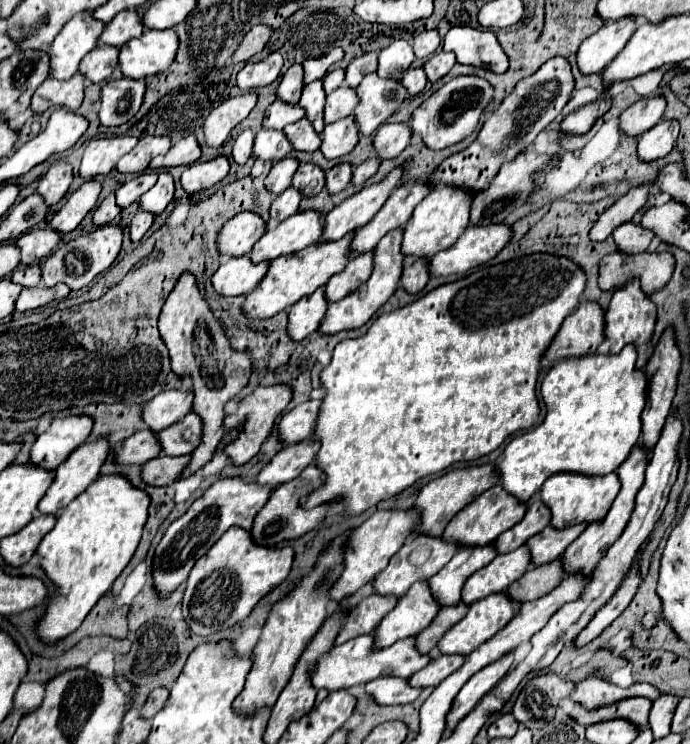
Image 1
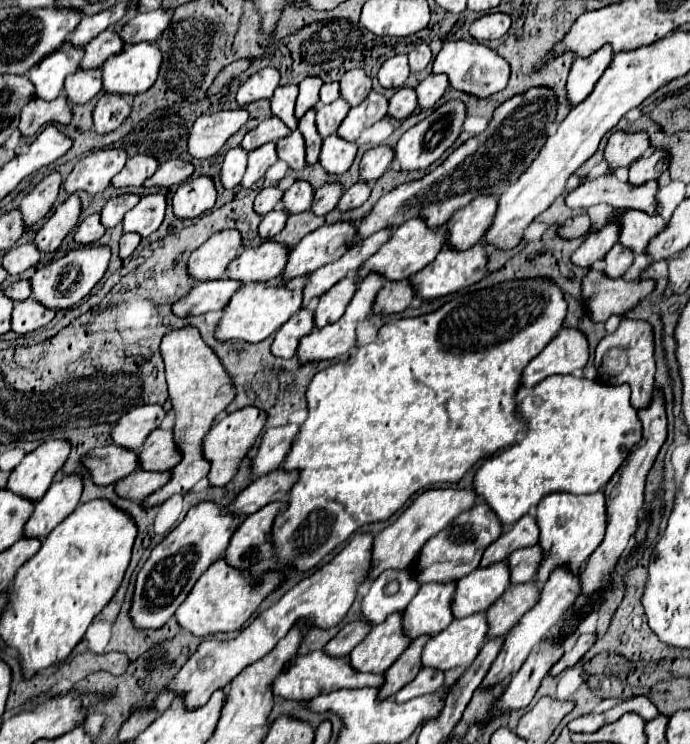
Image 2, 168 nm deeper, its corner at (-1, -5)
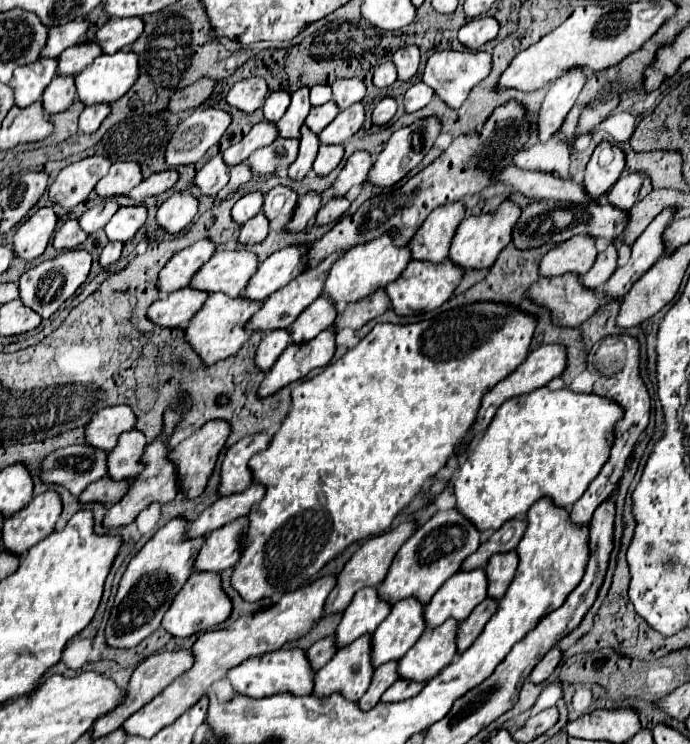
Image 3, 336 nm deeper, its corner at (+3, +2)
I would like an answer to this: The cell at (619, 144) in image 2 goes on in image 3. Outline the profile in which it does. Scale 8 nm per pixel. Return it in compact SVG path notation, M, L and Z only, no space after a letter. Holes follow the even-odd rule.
M608 142L596 146L584 172L584 190L592 202L598 202L616 184L624 164L624 152L618 146Z

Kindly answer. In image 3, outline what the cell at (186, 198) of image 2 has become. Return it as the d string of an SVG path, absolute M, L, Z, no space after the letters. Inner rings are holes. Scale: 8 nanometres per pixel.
M184 192L184 194L172 194L156 212L156 224L166 230L168 234L180 234L190 222L194 220L198 212L198 200Z

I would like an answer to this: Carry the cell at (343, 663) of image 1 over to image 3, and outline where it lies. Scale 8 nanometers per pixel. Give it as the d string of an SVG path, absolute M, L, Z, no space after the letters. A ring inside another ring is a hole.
M280 648L262 656L254 656L240 666L232 668L226 674L226 680L232 684L232 688L238 694L260 698L260 696L272 696L280 692L290 692L294 696L306 696L312 692L312 680L314 672L310 672L310 662L306 658L306 652L300 648Z

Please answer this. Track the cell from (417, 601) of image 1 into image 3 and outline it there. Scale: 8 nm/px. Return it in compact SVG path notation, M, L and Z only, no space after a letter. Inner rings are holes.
M360 636L354 644L344 646L332 660L316 672L312 694L318 698L334 692L350 702L358 702L368 690L374 670L370 666L370 636Z

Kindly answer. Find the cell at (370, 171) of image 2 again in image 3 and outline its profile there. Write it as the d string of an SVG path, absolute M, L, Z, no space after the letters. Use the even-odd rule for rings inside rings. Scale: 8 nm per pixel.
M354 152L346 160L346 164L344 164L342 172L338 174L338 178L334 180L334 184L332 184L332 196L334 198L344 196L352 186L364 184L366 176L368 176L368 172L372 168L372 164L374 162L372 162L372 156L368 152Z

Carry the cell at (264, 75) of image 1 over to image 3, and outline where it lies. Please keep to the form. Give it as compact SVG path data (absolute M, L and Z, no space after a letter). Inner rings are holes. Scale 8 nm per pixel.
M246 78L236 82L226 94L226 102L244 114L252 114L262 108L268 96L268 86L262 78Z

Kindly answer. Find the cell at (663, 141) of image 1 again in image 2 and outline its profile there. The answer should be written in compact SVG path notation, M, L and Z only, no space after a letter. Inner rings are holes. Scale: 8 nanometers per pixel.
M650 151L648 155L642 155L642 159L636 159L630 165L630 177L628 181L632 185L642 185L650 179L658 179L666 171L666 155L662 151Z

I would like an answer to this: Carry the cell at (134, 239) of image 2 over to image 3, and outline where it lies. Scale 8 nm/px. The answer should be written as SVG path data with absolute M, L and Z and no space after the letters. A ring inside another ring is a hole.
M110 242L110 244L102 250L102 254L100 254L100 258L98 258L100 266L106 268L106 266L114 264L114 262L120 258L120 254L122 254L122 246L124 246L122 242Z

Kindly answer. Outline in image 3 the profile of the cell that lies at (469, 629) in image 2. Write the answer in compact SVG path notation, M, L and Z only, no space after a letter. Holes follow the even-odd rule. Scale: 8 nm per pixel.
M446 620L434 630L426 630L418 642L398 660L396 674L400 680L428 682L456 656L456 620Z

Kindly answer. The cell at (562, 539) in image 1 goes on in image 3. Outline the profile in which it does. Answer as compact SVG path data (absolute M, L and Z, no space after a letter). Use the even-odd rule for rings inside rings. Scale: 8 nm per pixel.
M514 552L508 554L494 554L486 564L486 578L488 578L488 598L500 600L514 578L518 566L518 556Z

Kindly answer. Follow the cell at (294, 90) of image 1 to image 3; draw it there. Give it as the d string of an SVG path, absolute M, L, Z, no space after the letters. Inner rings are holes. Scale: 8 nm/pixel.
M280 90L280 92L270 92L270 96L266 98L264 108L262 108L264 118L266 118L268 122L274 122L274 124L276 124L276 122L284 116L284 112L286 112L288 106L290 106L290 94L288 94L288 92L284 92L284 90Z

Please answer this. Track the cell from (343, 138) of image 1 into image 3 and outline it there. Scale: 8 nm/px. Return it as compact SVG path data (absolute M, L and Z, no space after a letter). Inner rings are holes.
M320 146L320 152L314 160L314 172L318 176L328 176L342 160L344 156L344 148L342 146Z

